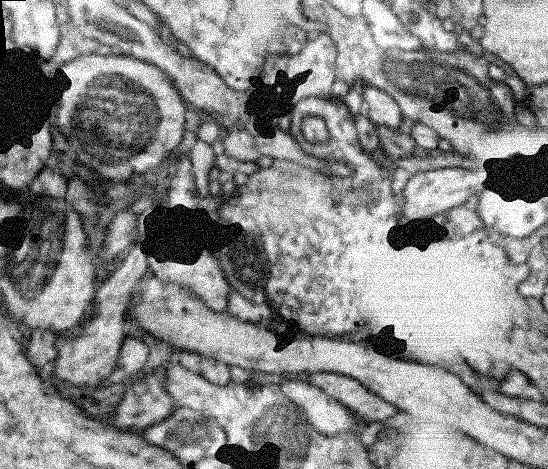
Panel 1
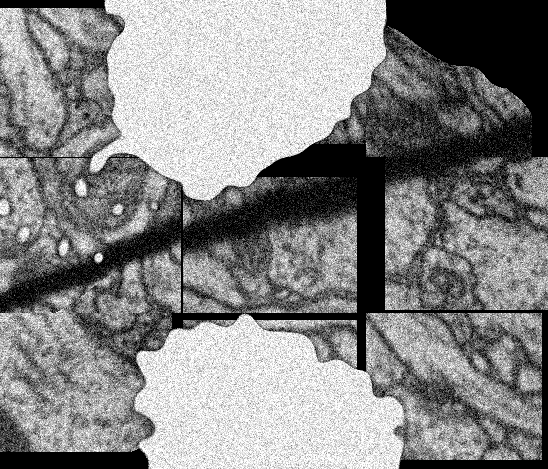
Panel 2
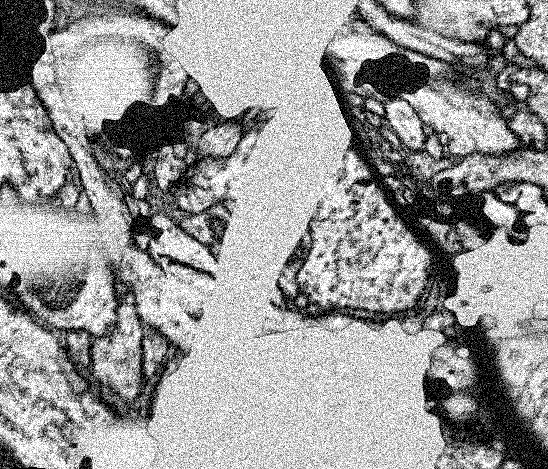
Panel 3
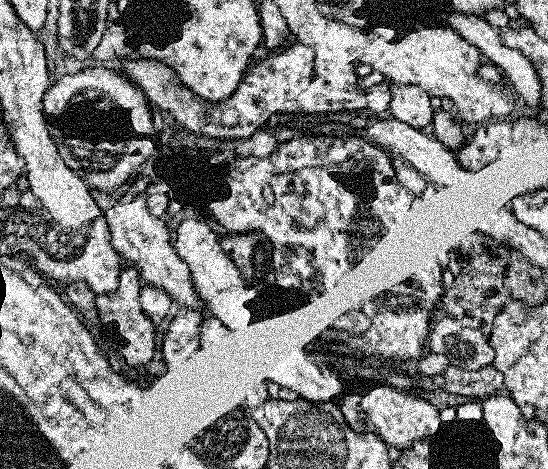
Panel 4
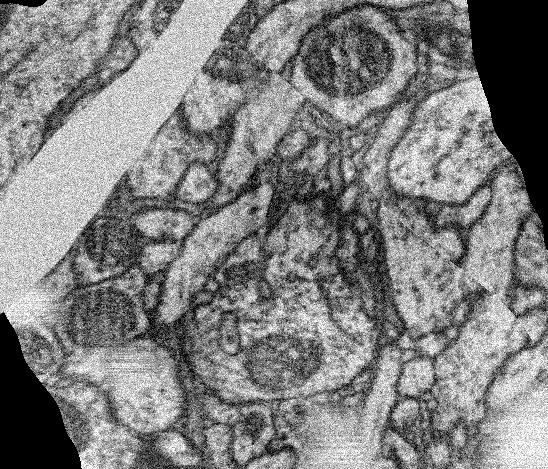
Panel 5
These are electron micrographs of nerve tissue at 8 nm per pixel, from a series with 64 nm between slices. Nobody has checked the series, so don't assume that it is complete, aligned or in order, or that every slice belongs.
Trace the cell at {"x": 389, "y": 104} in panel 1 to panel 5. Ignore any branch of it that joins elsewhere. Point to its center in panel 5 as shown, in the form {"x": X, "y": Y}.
{"x": 418, "y": 375}

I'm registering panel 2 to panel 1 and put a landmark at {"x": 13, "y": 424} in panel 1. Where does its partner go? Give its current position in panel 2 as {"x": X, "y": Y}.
{"x": 45, "y": 361}

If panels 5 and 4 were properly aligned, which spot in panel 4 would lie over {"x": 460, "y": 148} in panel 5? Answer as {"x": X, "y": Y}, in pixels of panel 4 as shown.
{"x": 205, "y": 17}

